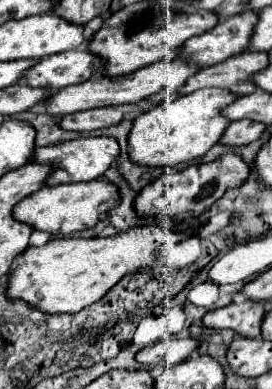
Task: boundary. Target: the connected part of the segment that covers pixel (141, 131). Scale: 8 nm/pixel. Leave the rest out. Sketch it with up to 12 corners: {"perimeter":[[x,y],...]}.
{"perimeter":[[200,89],[140,113],[130,159],[198,159],[230,121],[236,93]]}

